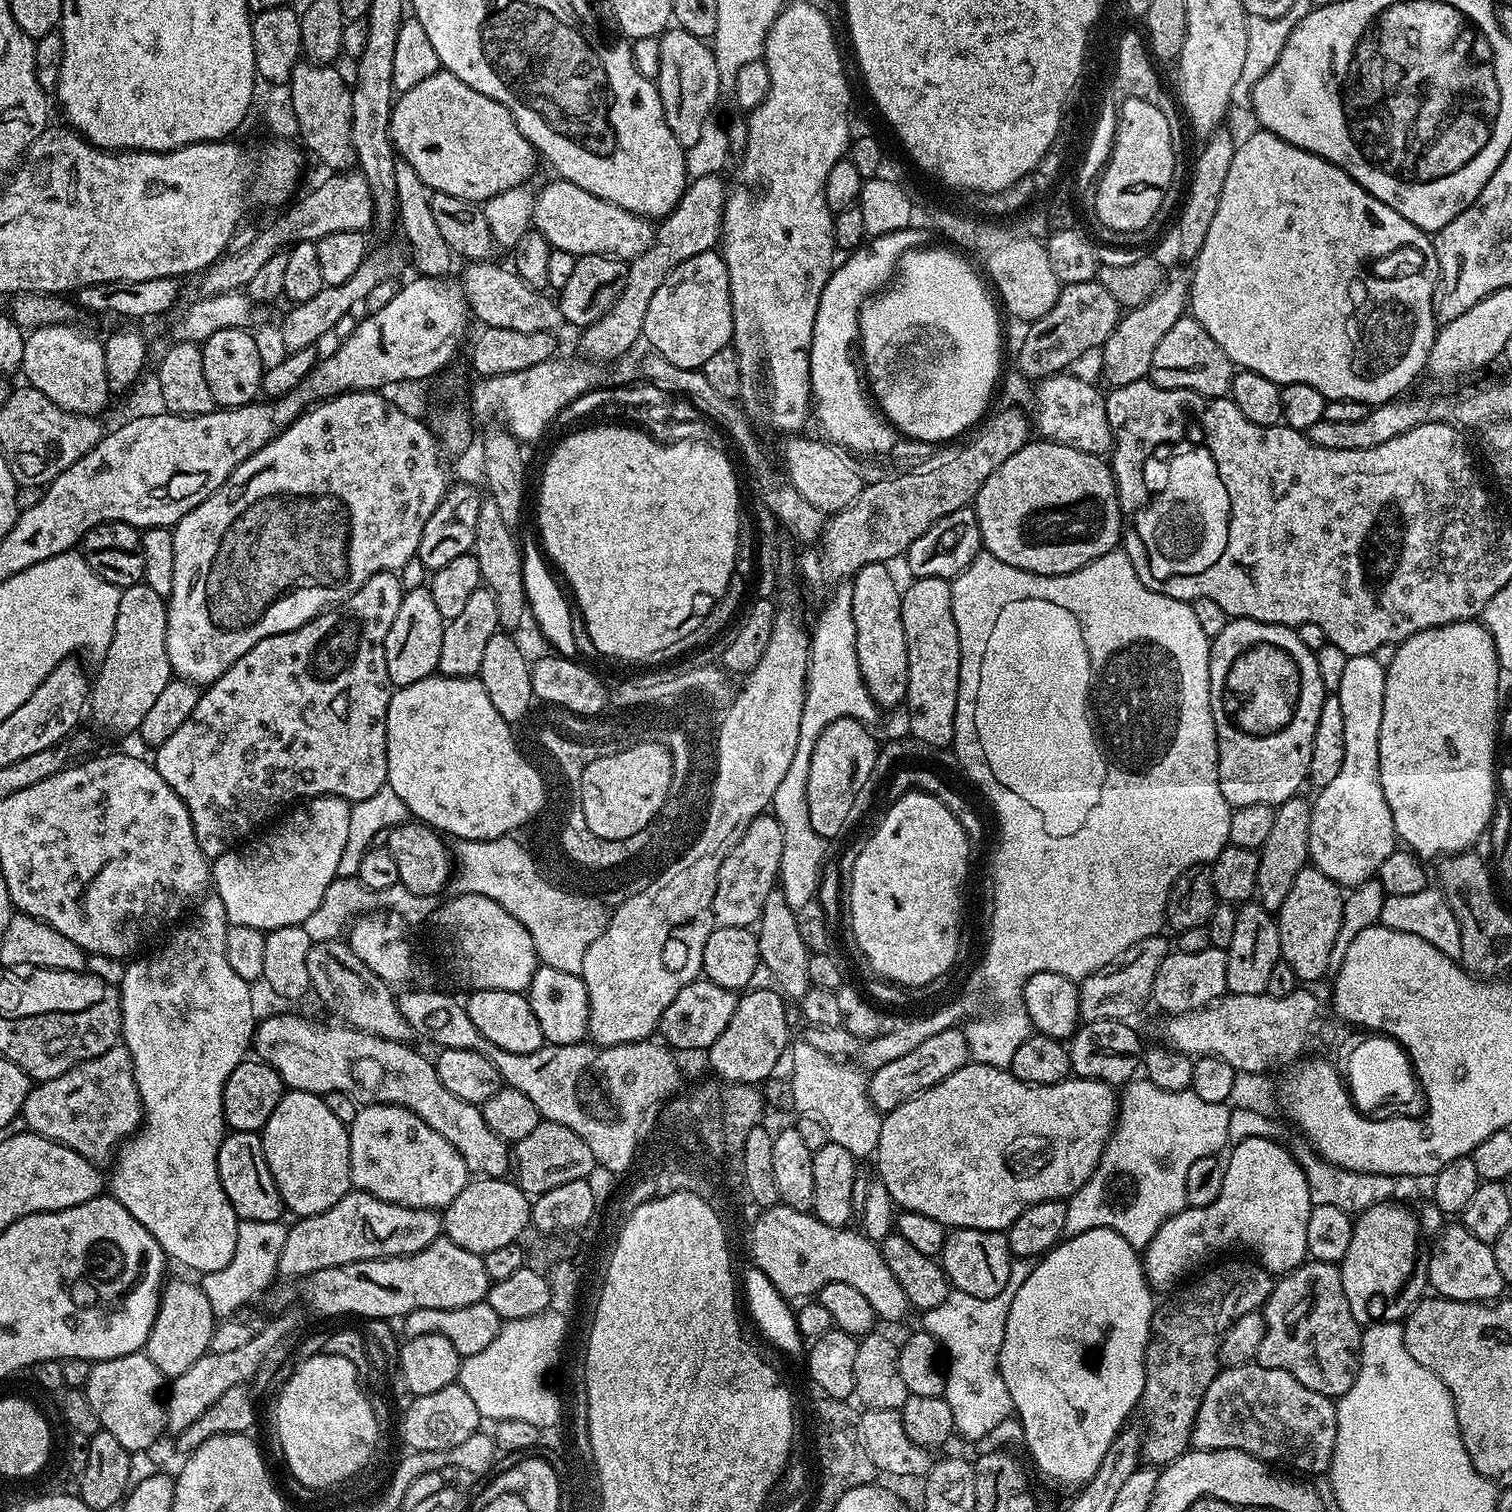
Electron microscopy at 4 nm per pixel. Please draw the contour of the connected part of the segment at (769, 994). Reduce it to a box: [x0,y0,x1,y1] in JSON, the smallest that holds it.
[706,987,790,1085]

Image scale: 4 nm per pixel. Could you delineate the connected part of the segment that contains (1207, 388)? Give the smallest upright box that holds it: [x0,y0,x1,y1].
[1148,314,1235,399]

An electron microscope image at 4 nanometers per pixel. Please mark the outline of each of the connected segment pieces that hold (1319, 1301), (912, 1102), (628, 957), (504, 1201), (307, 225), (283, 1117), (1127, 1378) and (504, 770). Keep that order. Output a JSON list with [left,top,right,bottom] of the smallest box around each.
[[1255,1259,1362,1398],[874,1062,1118,1232],[580,838,736,1046],[442,1178,532,1257],[195,170,374,298],[262,1091,353,1217],[1000,1228,1153,1490],[386,674,546,841]]

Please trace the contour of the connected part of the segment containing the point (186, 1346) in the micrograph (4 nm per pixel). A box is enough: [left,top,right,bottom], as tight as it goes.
[142,1280,218,1378]

